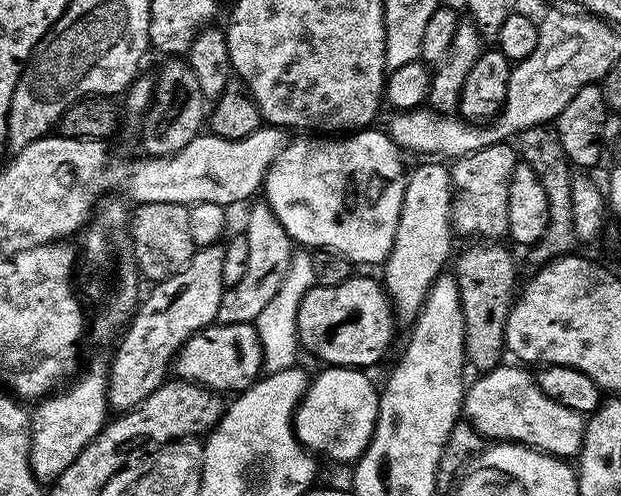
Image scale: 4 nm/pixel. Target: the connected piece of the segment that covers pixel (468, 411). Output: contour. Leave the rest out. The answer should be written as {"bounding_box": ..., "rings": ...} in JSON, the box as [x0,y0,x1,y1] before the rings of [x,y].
{"bounding_box":[463,364,585,459],"rings":[[[501,364],[483,371],[477,377],[480,379],[465,389],[463,417],[485,439],[530,446],[555,458],[575,459],[582,448],[585,415],[558,404],[558,400],[550,400],[523,365],[511,365]]]}

